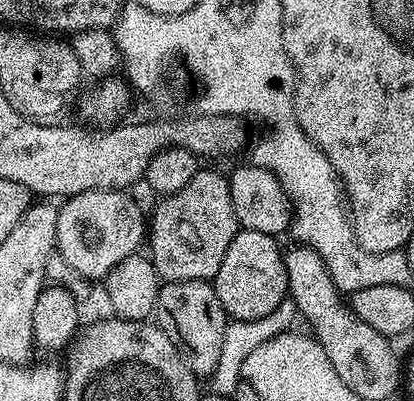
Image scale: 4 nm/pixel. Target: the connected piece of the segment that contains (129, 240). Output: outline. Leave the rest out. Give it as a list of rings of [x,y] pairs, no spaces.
[[[91,190],[83,194],[75,194],[68,197],[60,205],[57,213],[57,242],[56,251],[61,252],[65,259],[65,264],[69,268],[74,268],[81,276],[86,276],[89,280],[100,281],[111,269],[123,258],[134,255],[137,248],[142,247],[147,236],[147,216],[139,210],[139,206],[129,197],[128,191],[108,192],[107,190]]]

